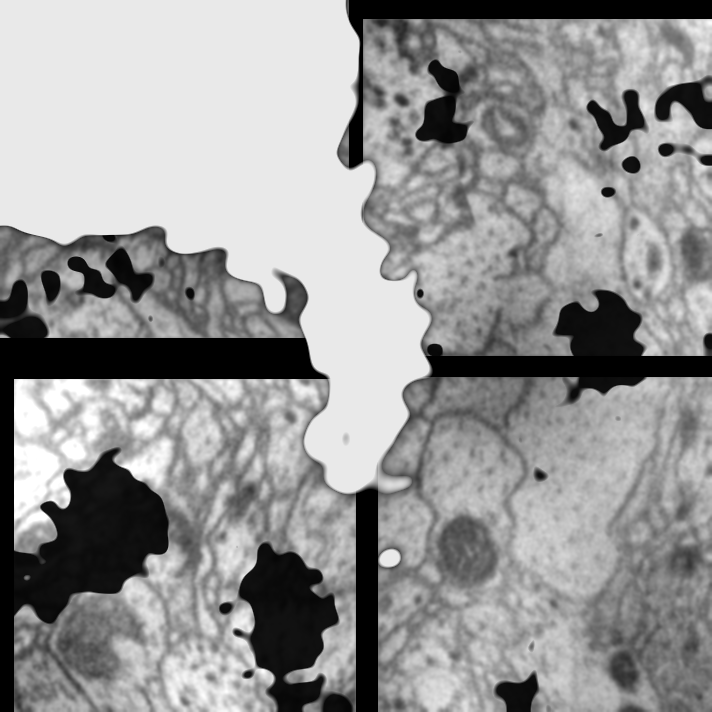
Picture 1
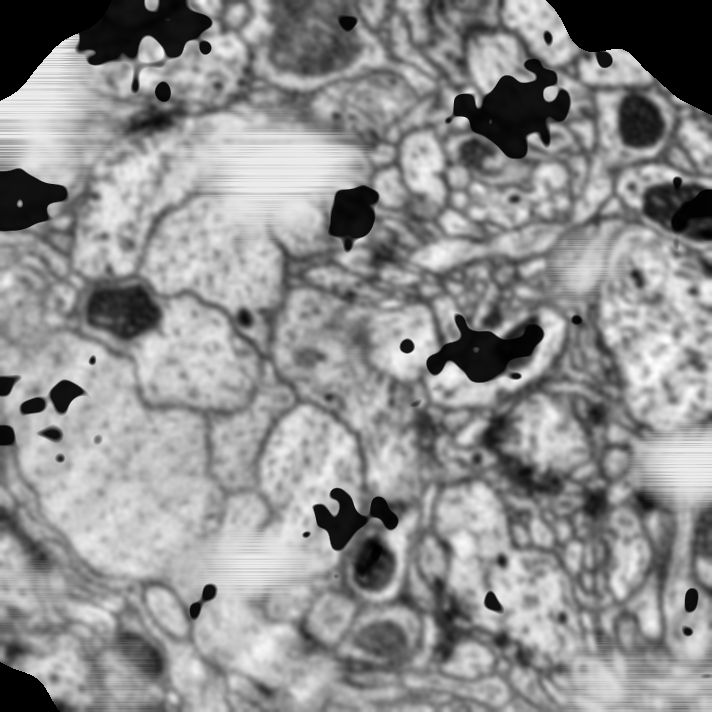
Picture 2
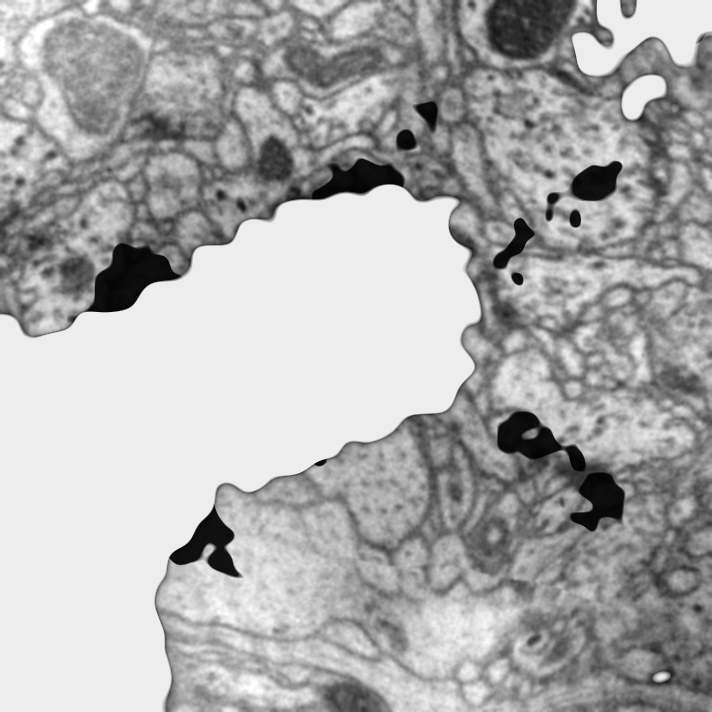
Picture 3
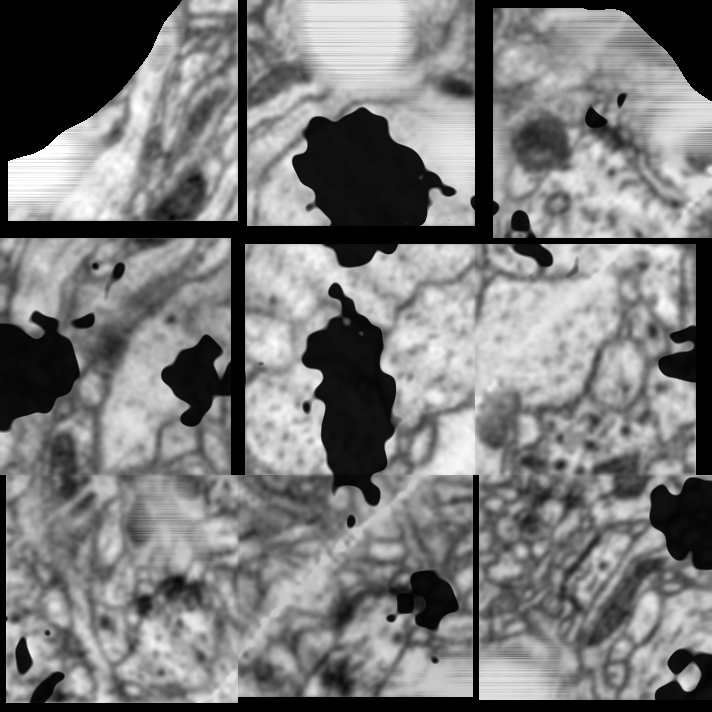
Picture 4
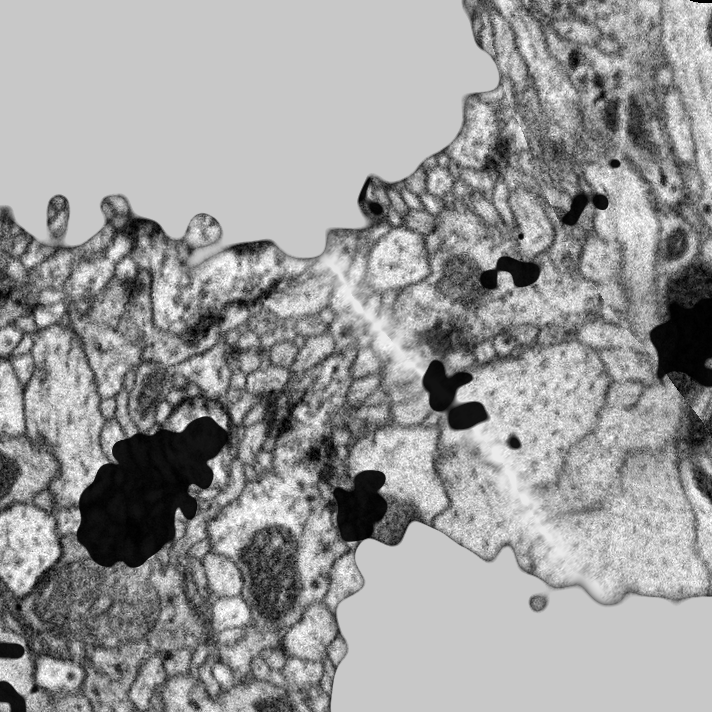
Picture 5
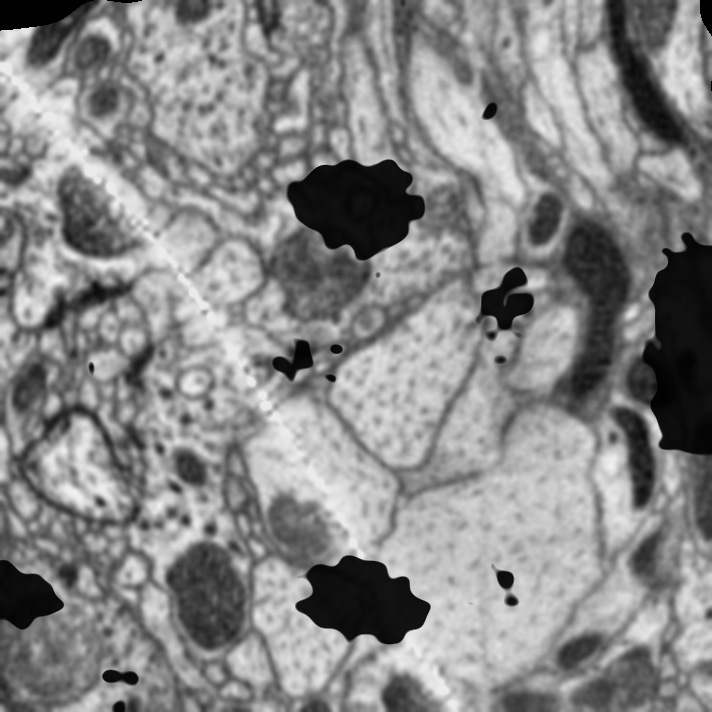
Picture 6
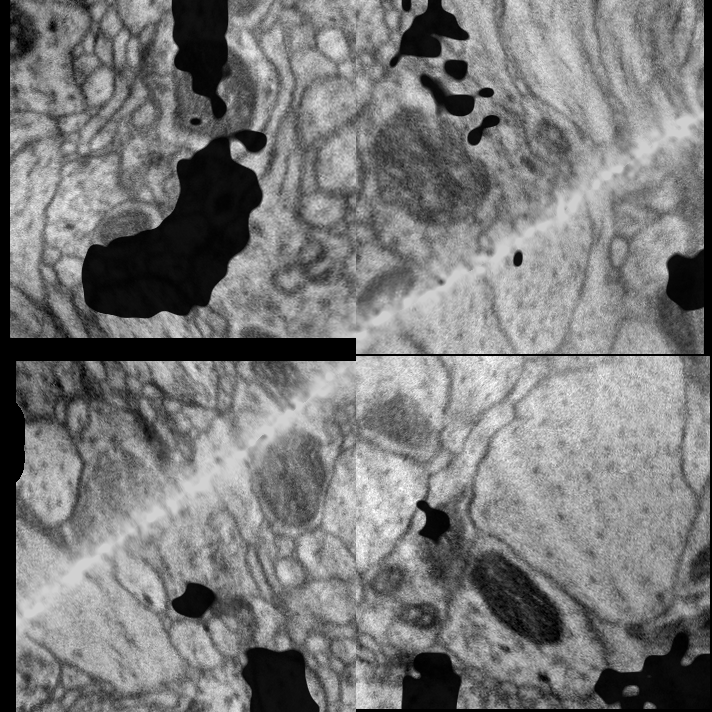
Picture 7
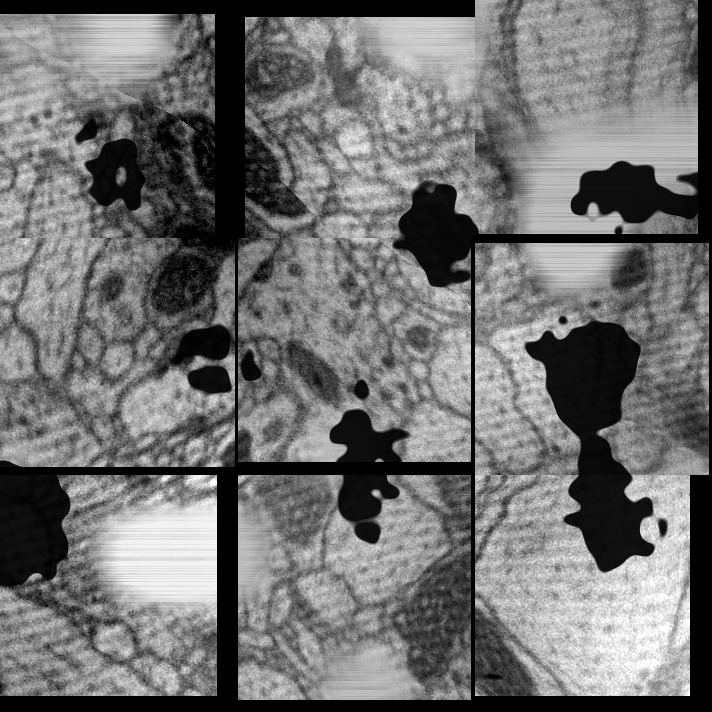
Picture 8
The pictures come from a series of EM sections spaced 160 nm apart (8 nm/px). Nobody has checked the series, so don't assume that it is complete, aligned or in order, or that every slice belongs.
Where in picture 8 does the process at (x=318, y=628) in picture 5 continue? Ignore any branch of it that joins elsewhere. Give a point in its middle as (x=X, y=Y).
(x=328, y=597)

